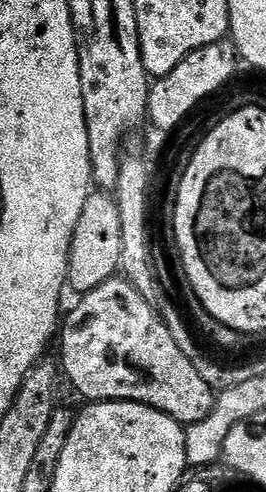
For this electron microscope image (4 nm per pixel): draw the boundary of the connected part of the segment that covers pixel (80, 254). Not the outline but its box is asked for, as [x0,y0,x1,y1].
[66,192,121,295]

